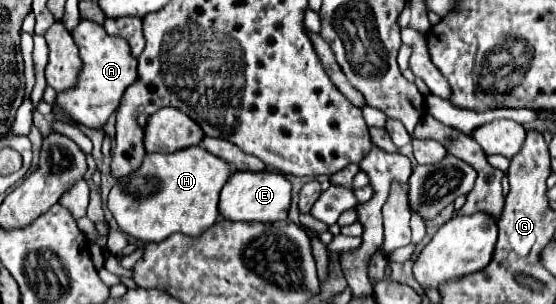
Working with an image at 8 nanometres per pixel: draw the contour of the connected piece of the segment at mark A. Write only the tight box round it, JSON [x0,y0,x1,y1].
[55,19,137,127]

